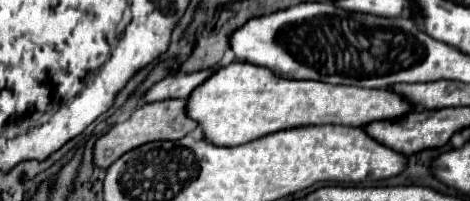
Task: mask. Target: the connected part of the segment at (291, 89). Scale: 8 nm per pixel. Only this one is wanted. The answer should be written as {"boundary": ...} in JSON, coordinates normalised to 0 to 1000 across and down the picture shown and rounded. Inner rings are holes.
{"boundary":[[[491,303],[487,323],[470,323],[453,373],[419,423],[419,443],[411,443],[398,493],[394,562],[419,612],[436,701],[491,731],[640,622],[709,612],[768,632],[785,602],[845,592],[845,562],[862,562],[862,502],[836,483],[830,438],[777,443],[700,423],[687,403],[615,403],[589,383],[564,333]]]}

